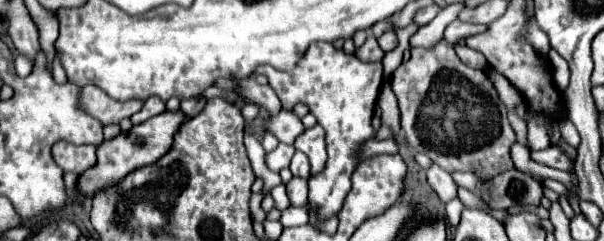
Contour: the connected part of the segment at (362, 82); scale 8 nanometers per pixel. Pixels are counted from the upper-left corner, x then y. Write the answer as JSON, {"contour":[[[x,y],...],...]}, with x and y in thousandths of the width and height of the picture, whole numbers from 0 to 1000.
{"contour":[[[517,174],[483,290],[457,290],[454,274],[434,266],[421,290],[421,307],[444,315],[447,357],[460,390],[467,440],[474,440],[477,456],[483,456],[483,440],[493,423],[510,432],[526,515],[540,539],[543,672],[533,714],[520,722],[510,747],[510,846],[526,855],[533,913],[540,896],[553,896],[566,863],[566,838],[579,797],[579,730],[593,689],[599,598],[623,564],[623,539],[616,531],[616,465],[636,340],[632,257],[609,266],[586,241],[586,224],[556,207],[550,174]]]}

